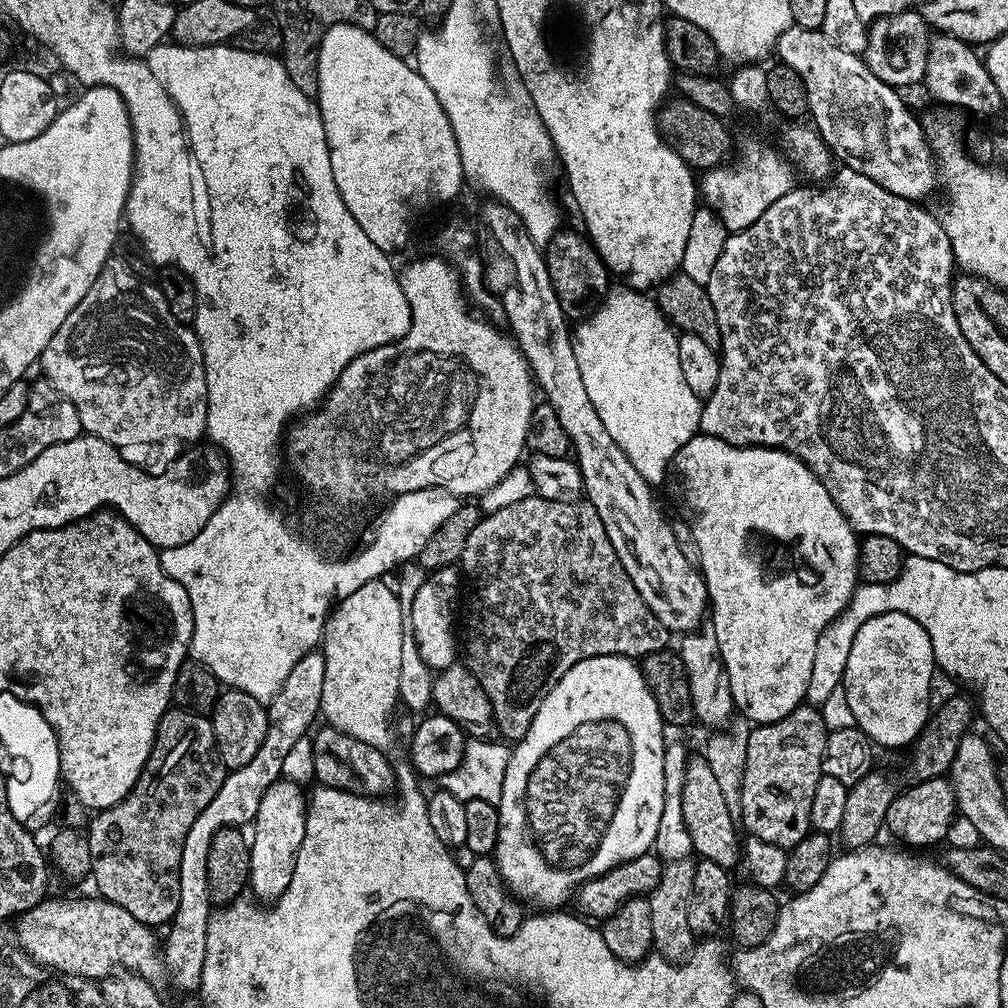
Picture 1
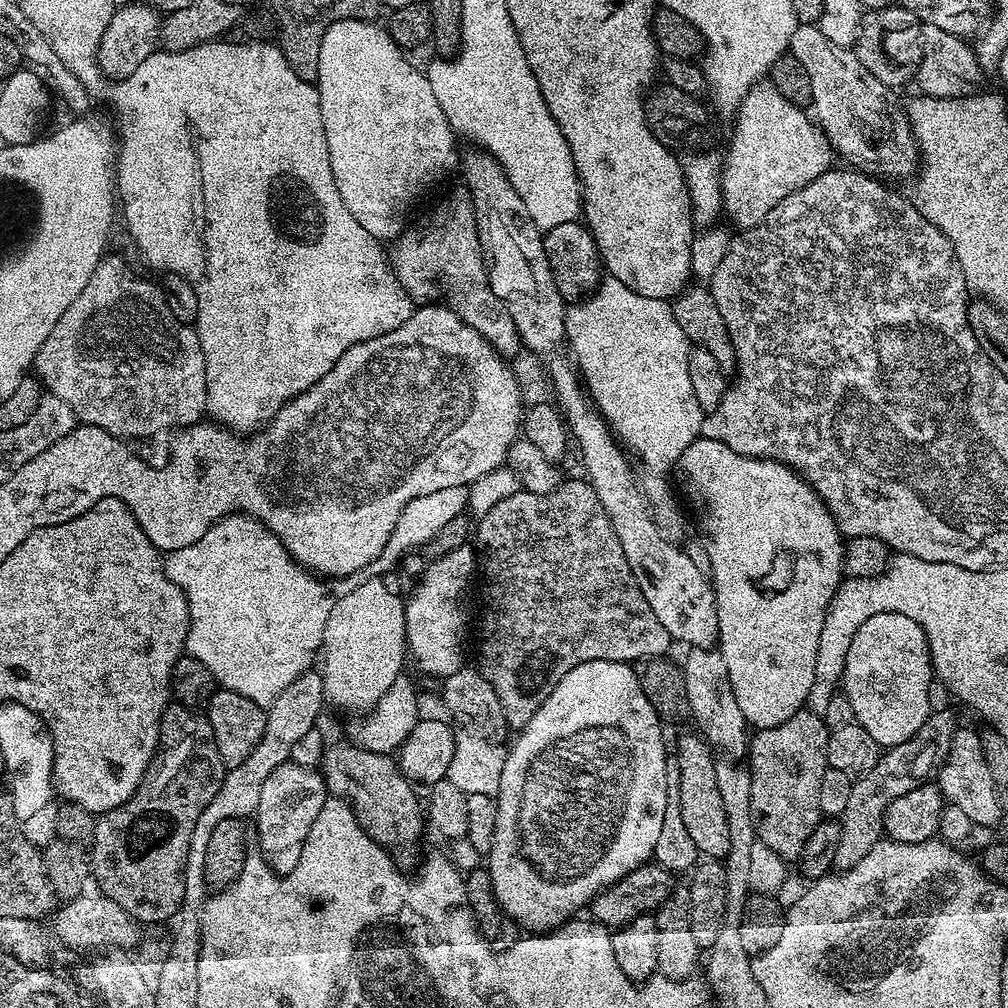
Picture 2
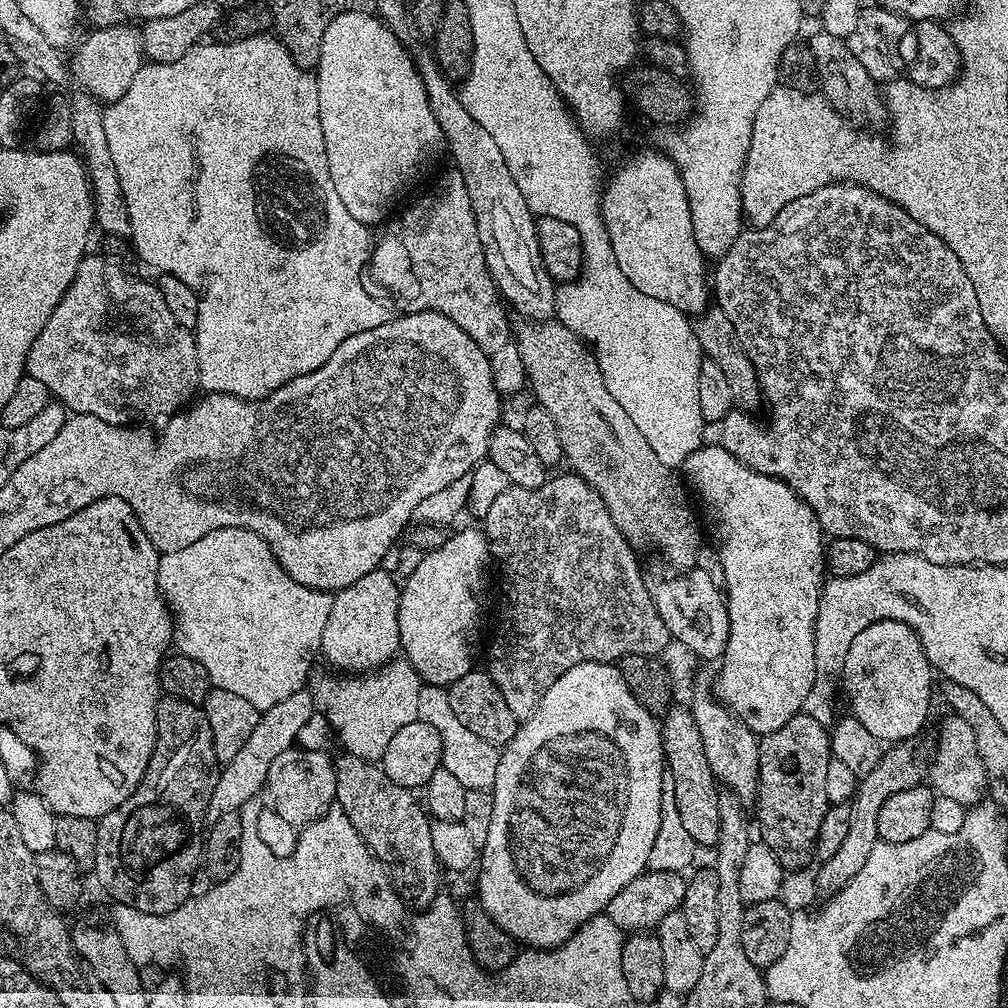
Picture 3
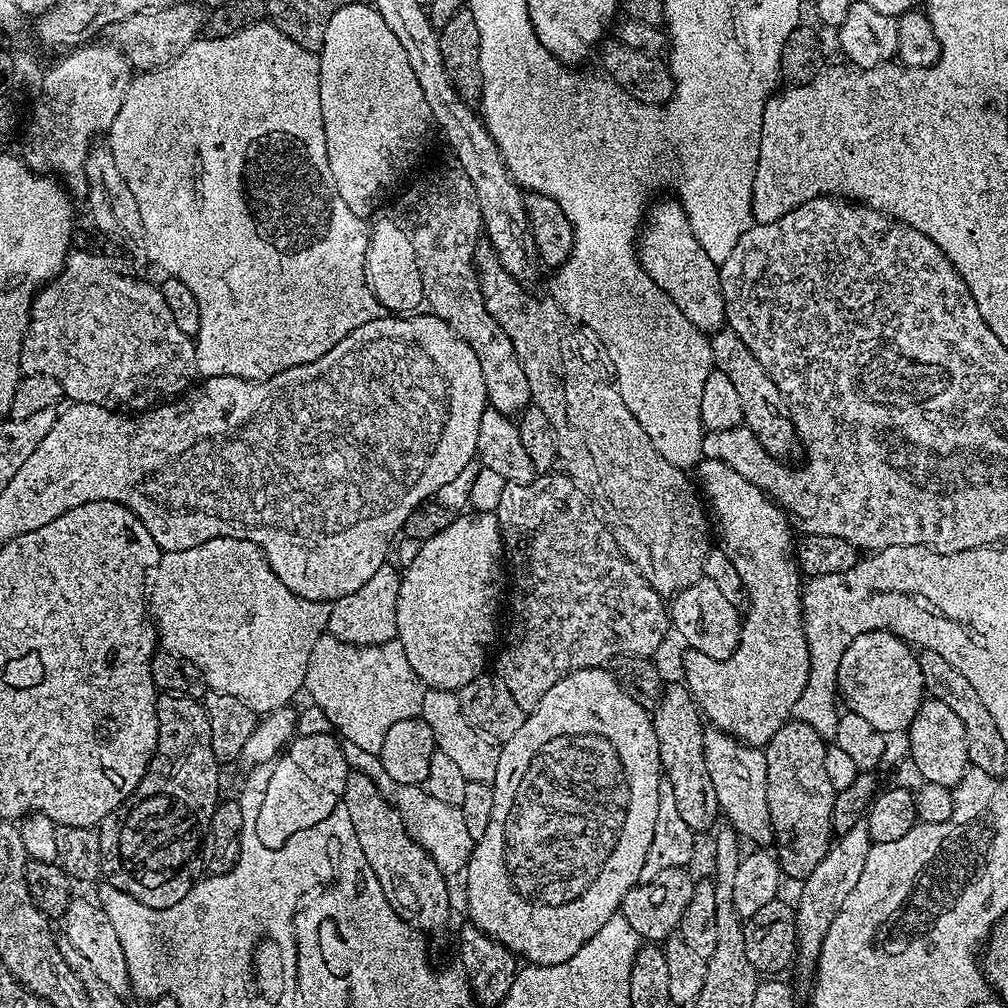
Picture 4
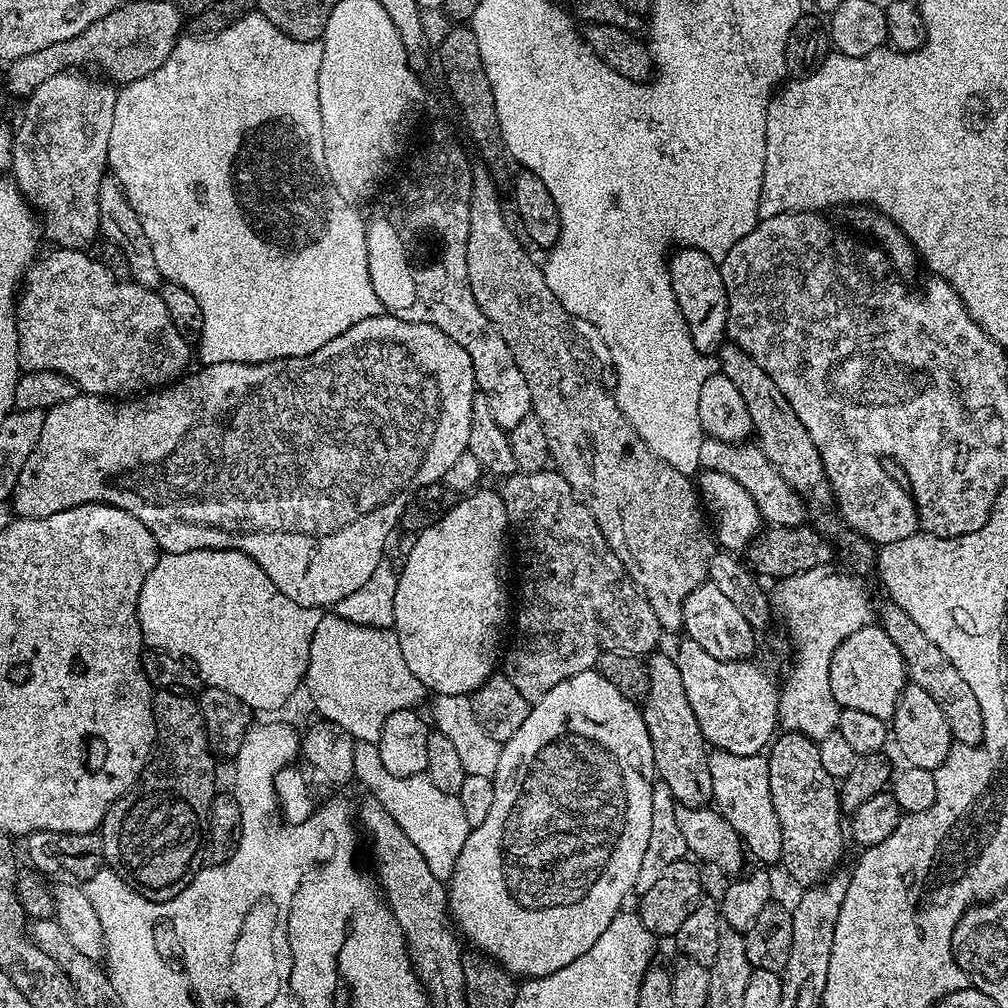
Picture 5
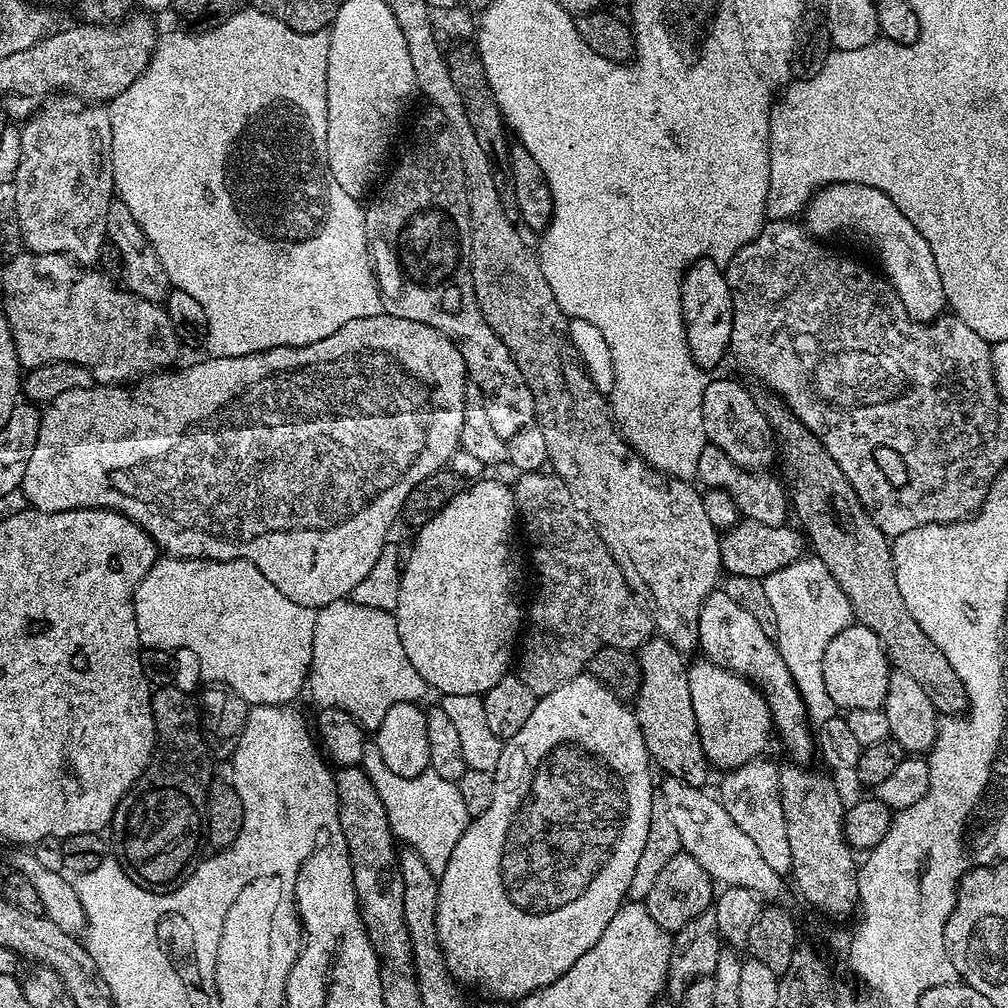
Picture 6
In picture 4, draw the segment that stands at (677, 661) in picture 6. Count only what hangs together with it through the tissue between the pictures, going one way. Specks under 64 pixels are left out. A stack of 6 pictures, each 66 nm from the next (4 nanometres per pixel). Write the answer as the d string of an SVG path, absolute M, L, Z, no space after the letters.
M669 683L660 694L660 703L656 705L651 713L654 734L658 738L658 754L660 755L660 767L663 779L674 786L674 803L678 805L678 811L682 813L682 818L686 826L690 826L693 832L703 834L708 827L711 829L717 823L721 815L718 806L718 794L714 794L714 782L710 782L710 774L706 770L706 758L704 757L704 729L705 721L700 715L699 708L696 707L695 700L688 693L687 687L683 683Z

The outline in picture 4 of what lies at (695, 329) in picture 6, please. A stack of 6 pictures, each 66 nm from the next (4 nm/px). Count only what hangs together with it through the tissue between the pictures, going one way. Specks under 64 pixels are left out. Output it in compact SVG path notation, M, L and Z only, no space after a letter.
M657 199L647 209L646 223L638 236L638 259L646 270L648 277L672 299L674 306L678 306L678 310L682 310L682 314L686 314L688 321L698 331L711 334L725 327L726 324L720 269L717 261L712 260L710 254L706 254L706 250L702 250L702 246L698 246L698 238L694 238L694 234L689 228L688 219L684 214L684 207L679 204L677 199L668 199L672 200L658 201L659 199Z

